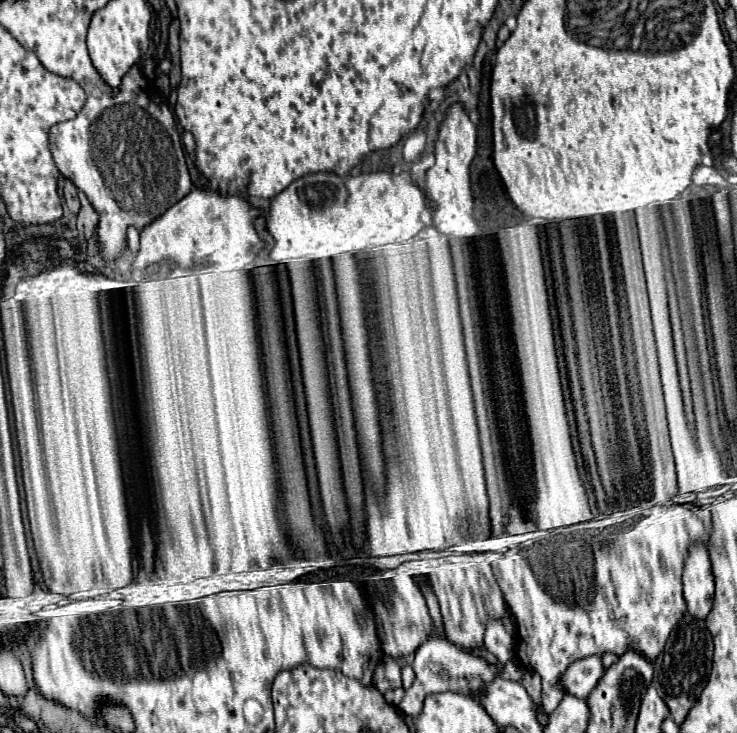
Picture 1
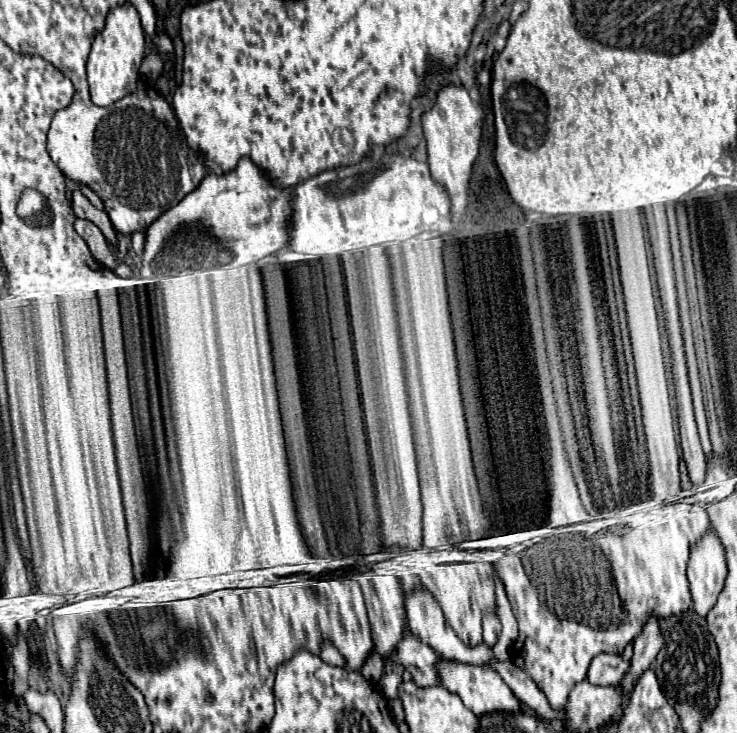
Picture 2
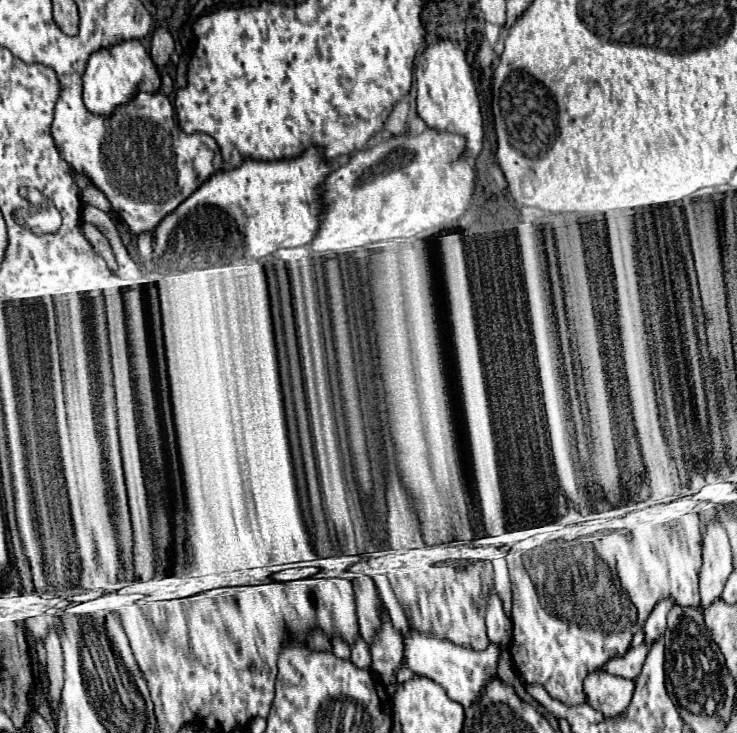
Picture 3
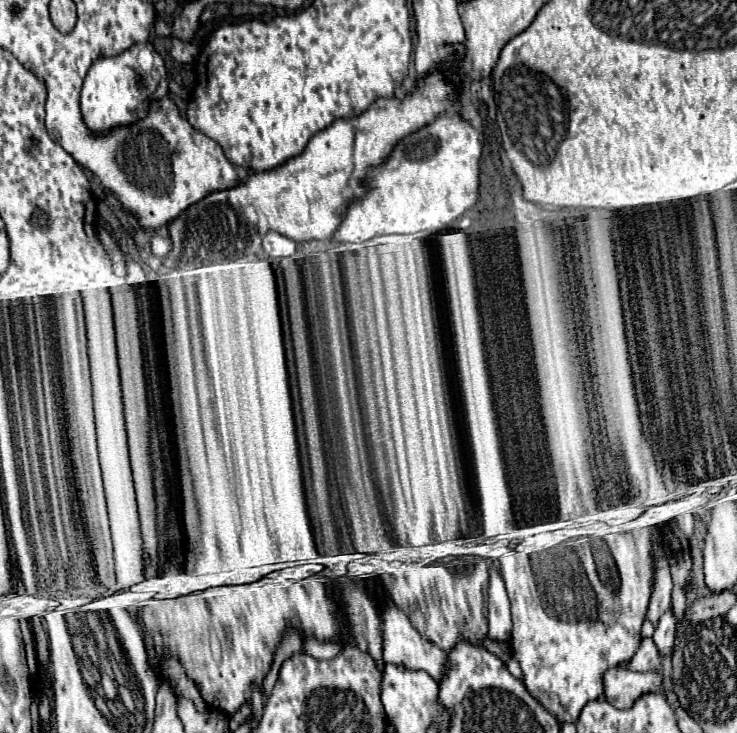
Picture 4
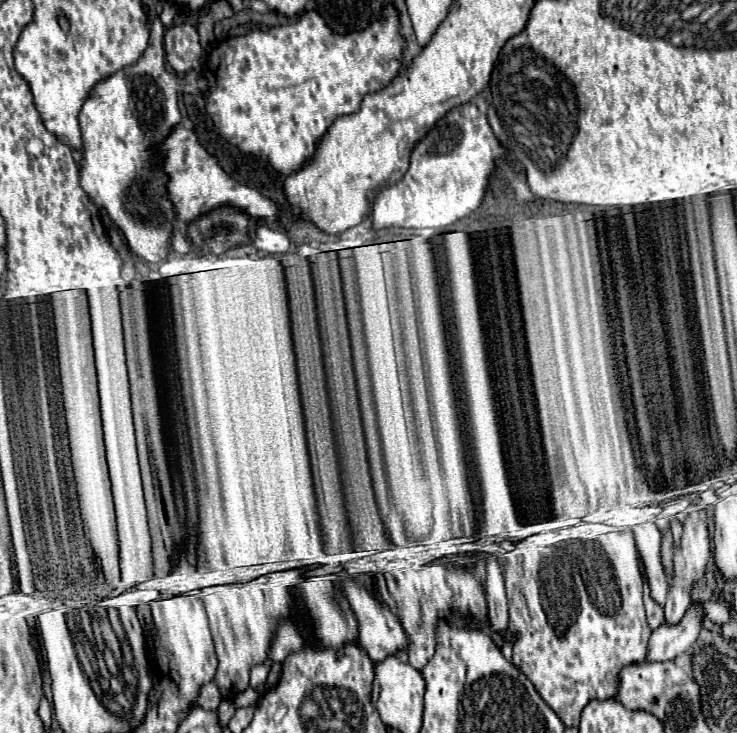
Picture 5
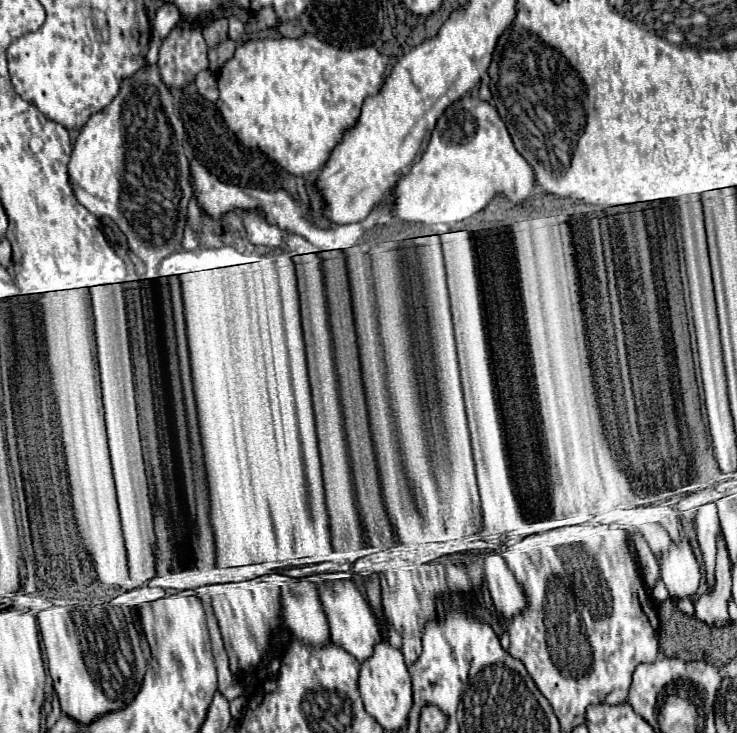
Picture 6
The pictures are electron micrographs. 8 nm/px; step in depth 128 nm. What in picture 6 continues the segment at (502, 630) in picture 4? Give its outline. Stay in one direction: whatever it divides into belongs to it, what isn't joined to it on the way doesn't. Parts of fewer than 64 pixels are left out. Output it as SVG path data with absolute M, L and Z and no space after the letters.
M492 552L484 558L484 574L494 606L500 614L504 614L506 620L518 616L522 610L528 608L528 598L522 586L516 582L514 574L510 572L500 554Z

